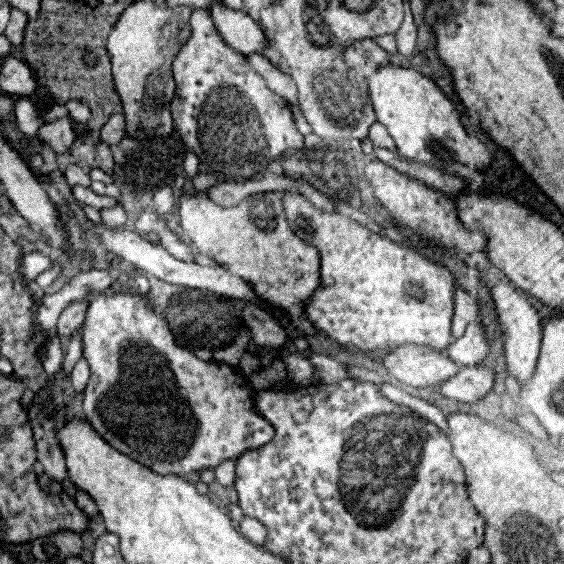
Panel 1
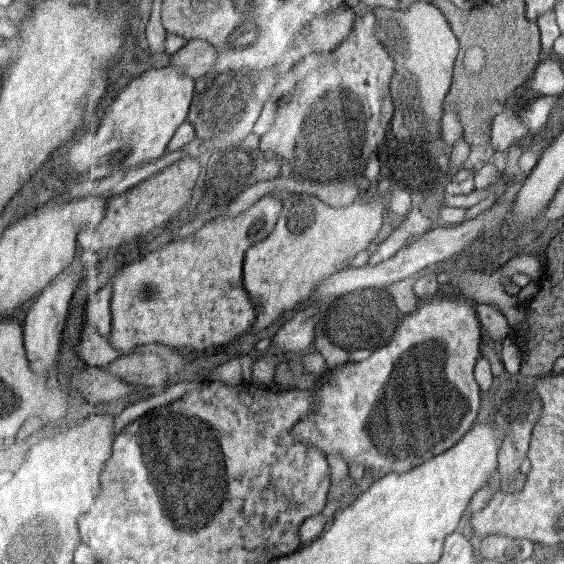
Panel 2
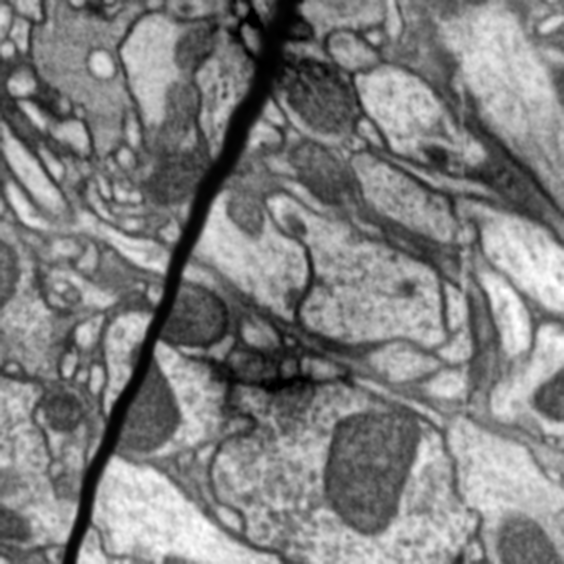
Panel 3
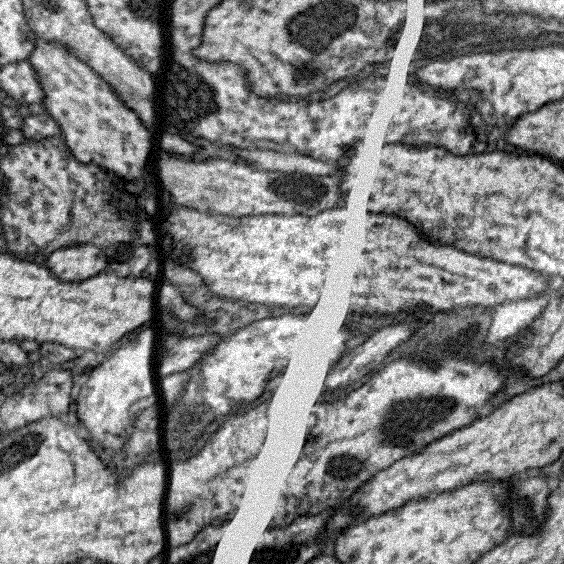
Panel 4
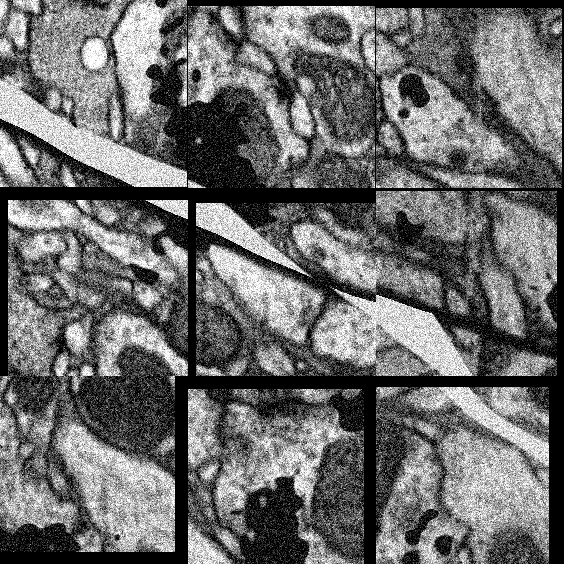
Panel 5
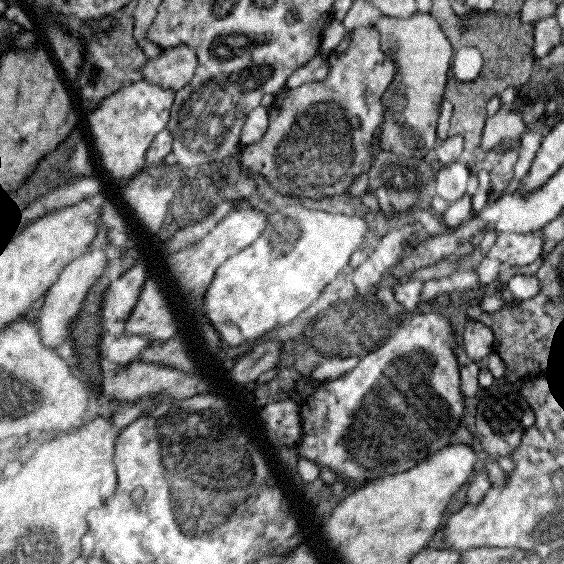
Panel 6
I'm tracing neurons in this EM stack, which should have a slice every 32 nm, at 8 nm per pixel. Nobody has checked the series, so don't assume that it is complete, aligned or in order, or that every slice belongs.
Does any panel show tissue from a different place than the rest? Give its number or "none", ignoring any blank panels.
4

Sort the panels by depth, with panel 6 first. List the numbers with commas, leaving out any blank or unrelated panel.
6, 5, 3, 2, 1

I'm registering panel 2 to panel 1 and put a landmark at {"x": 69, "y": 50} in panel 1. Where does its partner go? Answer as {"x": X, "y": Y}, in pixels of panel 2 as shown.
{"x": 494, "y": 50}

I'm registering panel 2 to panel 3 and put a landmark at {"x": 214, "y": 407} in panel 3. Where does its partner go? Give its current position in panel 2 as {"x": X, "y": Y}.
{"x": 333, "y": 413}

